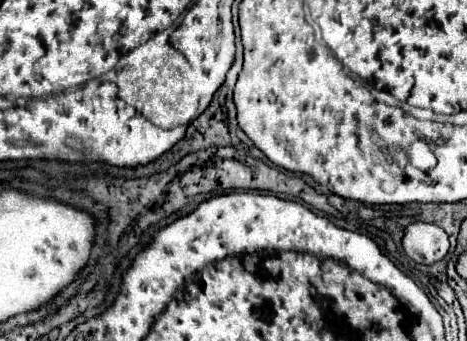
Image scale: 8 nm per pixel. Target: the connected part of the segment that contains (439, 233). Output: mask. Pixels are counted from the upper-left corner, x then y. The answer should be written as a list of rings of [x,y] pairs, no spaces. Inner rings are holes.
[[[413,222],[405,226],[403,250],[419,264],[435,264],[449,252],[449,236],[443,228],[429,222]]]

